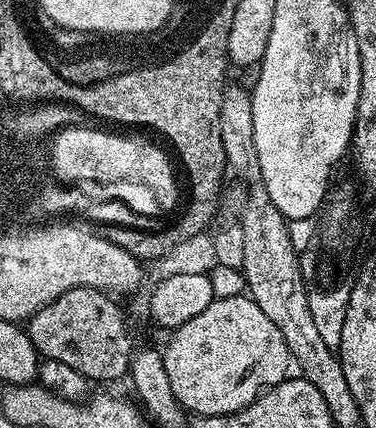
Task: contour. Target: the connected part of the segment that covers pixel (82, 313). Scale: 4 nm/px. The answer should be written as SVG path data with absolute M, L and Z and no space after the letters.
M77 287L68 289L68 293L60 293L56 301L44 305L44 309L28 320L30 340L39 356L61 361L95 384L110 383L121 375L123 378L129 372L136 344L130 336L130 323L125 313L113 301L107 292L91 287Z

